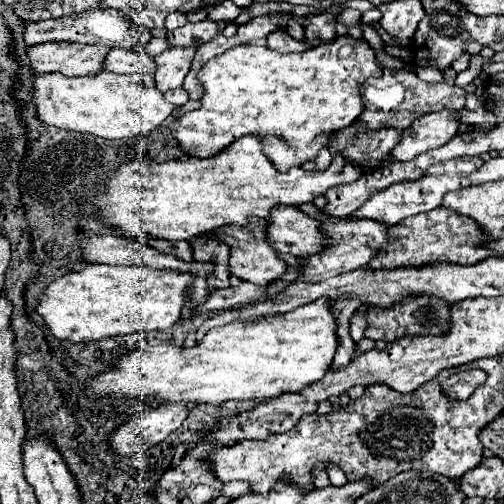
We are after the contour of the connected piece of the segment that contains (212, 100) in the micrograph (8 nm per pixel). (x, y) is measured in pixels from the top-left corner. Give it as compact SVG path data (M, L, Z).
M336 37L334 43L308 47L302 53L288 55L280 55L268 47L234 47L208 61L198 71L196 79L204 89L200 109L180 115L170 125L172 137L190 157L210 157L244 135L258 135L262 139L264 155L280 173L286 173L292 167L312 161L322 147L328 147L334 131L340 131L358 119L358 115L364 111L360 89L368 77L380 75L382 67L376 63L374 49L366 41L356 41L352 37Z

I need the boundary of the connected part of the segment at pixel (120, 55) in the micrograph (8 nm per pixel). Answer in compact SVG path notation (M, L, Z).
M110 49L104 61L104 71L130 75L130 73L152 73L152 57L146 57L138 51L120 51Z

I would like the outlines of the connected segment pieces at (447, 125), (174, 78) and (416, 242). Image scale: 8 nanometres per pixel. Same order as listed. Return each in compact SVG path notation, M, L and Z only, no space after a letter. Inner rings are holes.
M436 111L420 115L408 129L402 131L400 143L390 151L396 161L410 161L420 153L438 149L456 137L460 123L452 117L452 111Z
M172 47L166 49L164 53L154 57L156 63L156 71L154 71L154 83L158 91L170 91L170 89L178 89L182 87L184 77L190 71L190 63L194 57L196 49L194 47Z
M444 207L432 209L424 215L414 215L404 221L400 221L396 227L388 229L388 243L384 245L384 251L380 249L372 261L366 265L366 269L396 269L396 267L424 267L430 263L458 263L458 265L474 265L488 257L488 251L480 247L486 237L476 229L476 223L472 219L464 219L462 215L456 215L452 211L444 211Z

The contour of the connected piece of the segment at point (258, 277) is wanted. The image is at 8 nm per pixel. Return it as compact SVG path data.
M252 219L246 227L228 225L208 233L210 239L220 239L230 247L230 277L238 277L240 281L250 281L254 285L268 285L286 271L286 263L278 259L278 253L266 241L266 227L266 219Z

